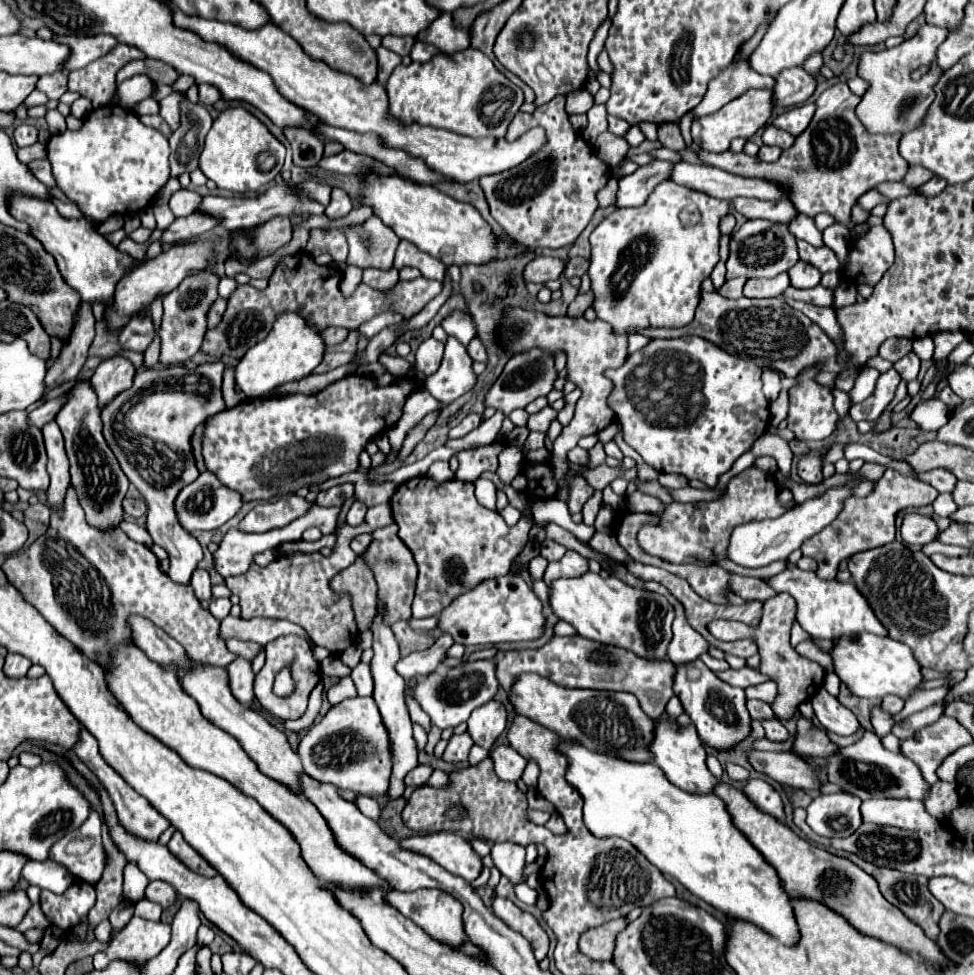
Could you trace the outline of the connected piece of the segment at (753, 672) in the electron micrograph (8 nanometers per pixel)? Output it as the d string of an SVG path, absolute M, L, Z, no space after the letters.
M743 667L739 671L735 669L727 669L727 671L717 671L715 673L721 681L733 685L733 687L749 687L749 685L757 685L757 683L763 683L767 681L765 677L761 677L761 673L757 673L757 669L749 669L749 667Z

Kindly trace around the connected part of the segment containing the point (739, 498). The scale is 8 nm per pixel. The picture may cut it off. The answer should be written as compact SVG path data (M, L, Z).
M751 465L749 469L741 471L739 475L731 477L727 489L723 495L715 501L699 501L699 503L669 503L661 513L649 513L657 515L657 525L645 525L637 533L639 545L661 559L673 561L673 563L695 563L695 559L701 561L717 561L725 559L725 549L729 545L729 533L743 523L779 517L787 509L791 509L793 503L781 505L777 503L777 483L775 477L767 475L763 469Z

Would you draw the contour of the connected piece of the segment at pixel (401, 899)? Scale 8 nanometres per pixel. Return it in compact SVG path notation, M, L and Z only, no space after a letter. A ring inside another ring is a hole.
M417 889L411 893L393 891L387 895L387 901L389 901L389 905L397 907L405 917L415 921L421 929L425 929L425 933L429 933L433 939L445 941L449 945L459 945L459 943L467 941L467 935L463 931L463 921L461 921L463 905L457 899L453 899L451 893L441 891L441 889Z

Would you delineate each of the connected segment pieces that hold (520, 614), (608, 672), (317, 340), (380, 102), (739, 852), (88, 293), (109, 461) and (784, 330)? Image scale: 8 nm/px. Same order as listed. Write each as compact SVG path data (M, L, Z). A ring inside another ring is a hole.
M513 573L481 581L471 591L455 597L451 605L437 615L437 627L443 633L449 633L455 643L463 645L497 645L537 639L543 633L543 623L545 607L535 597L531 587Z
M553 635L551 641L545 643L543 647L507 651L503 659L497 663L497 679L507 693L511 693L515 681L523 673L537 673L561 687L629 691L639 699L641 709L649 717L659 719L665 713L667 701L673 697L675 665L671 661L641 661L641 657L633 657L633 653L625 649L609 647L591 639L583 639L579 635L573 637Z
M283 313L277 317L271 333L261 343L253 345L235 369L235 383L247 397L261 397L271 389L277 389L285 383L299 381L313 373L323 357L323 339L319 331L305 325L297 313Z
M173 9L173 21L185 29L195 31L207 41L217 41L225 45L239 59L255 65L261 71L267 71L279 87L279 93L283 93L289 101L297 103L299 107L317 115L321 123L357 133L375 133L387 147L401 149L415 159L423 159L425 165L429 165L429 169L433 169L435 173L443 173L445 177L455 181L471 181L483 175L493 175L511 169L513 165L519 165L521 161L531 157L545 143L545 133L541 127L527 131L517 141L505 141L495 137L473 139L447 129L423 127L417 123L403 125L389 113L387 91L381 83L375 81L371 85L363 85L353 75L331 69L329 65L325 65L325 61L311 59L293 37L277 29L277 25L273 23L249 31L233 23L189 17L183 15L179 9Z
M567 741L561 743L561 751L569 761L567 779L585 799L583 821L593 835L629 839L663 875L675 877L685 889L713 905L729 919L753 923L771 937L777 937L783 945L799 943L801 935L793 915L791 899L787 897L775 867L771 867L765 857L747 841L747 837L733 825L725 803L717 795L691 795L675 787L655 763L619 761L619 757L605 757Z
M13 197L11 213L13 213L13 217L29 223L31 235L37 237L43 243L43 247L55 257L65 281L75 291L79 291L81 299L89 305L103 303L105 307L111 307L117 283L123 279L125 273L129 273L131 269L135 269L137 265L143 263L143 261L137 261L131 255L119 251L109 241L105 241L85 219L81 219L81 221L63 219L57 213L53 203L33 199L33 197Z
M89 379L75 381L55 421L65 439L65 451L71 463L71 483L77 489L77 497L81 501L81 507L85 509L85 515L89 517L89 523L105 529L109 529L109 525L117 527L123 515L121 501L127 493L129 481L101 435L103 423L99 417L99 403L97 395L93 393L93 387L89 385Z
M705 293L701 295L701 301L697 305L695 319L681 327L681 329L645 329L643 335L651 339L673 339L673 337L685 337L685 335L699 335L723 351L737 355L741 359L753 361L763 369L763 393L767 401L775 401L779 395L779 373L787 377L795 377L801 367L809 367L813 363L821 363L825 371L839 373L841 367L835 361L835 345L827 337L827 333L809 321L801 311L791 309L781 299L727 299L719 293Z

